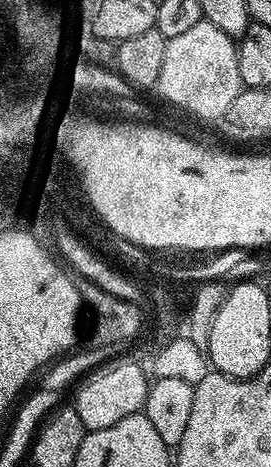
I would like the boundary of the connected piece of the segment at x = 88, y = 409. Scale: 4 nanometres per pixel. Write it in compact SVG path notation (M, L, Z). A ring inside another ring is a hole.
M116 358L107 361L105 364L100 364L92 371L86 372L83 379L76 385L75 390L77 393L74 394L73 400L71 400L71 406L74 410L77 411L79 416L83 418L83 426L88 431L94 432L95 430L107 430L107 426L115 426L115 422L123 422L123 418L127 418L128 416L135 416L138 415L144 409L145 406L145 399L147 398L147 394L149 393L149 386L151 383L150 377L145 377L145 372L143 369L140 368L139 365L136 364L133 360L127 360L128 358Z

